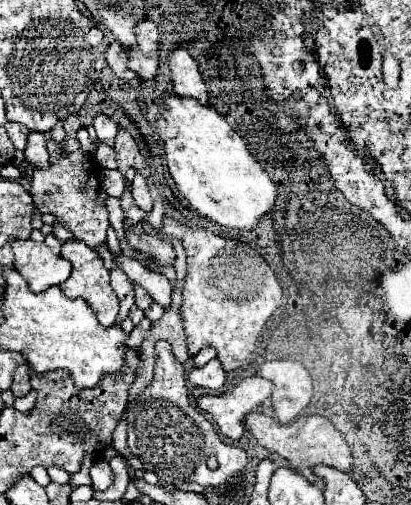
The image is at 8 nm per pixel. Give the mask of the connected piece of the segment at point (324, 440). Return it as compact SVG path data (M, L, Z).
M249 413L245 417L245 427L251 429L251 433L259 441L259 445L285 457L297 471L301 471L309 479L309 483L319 485L319 477L313 475L315 465L329 465L329 467L341 469L345 473L349 473L349 469L353 469L353 453L351 453L347 439L327 417L303 415L297 421L283 425L283 423L277 423L277 419L271 415Z

